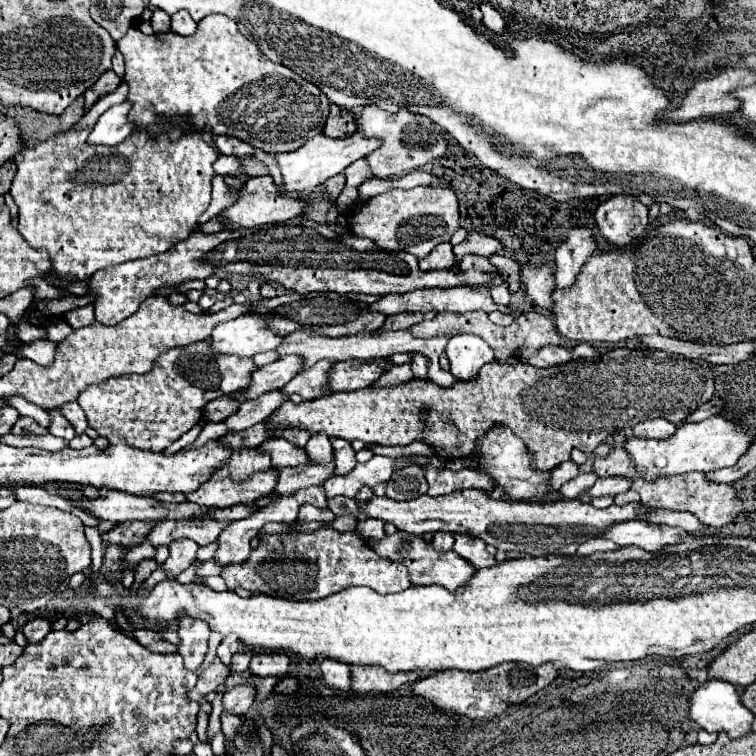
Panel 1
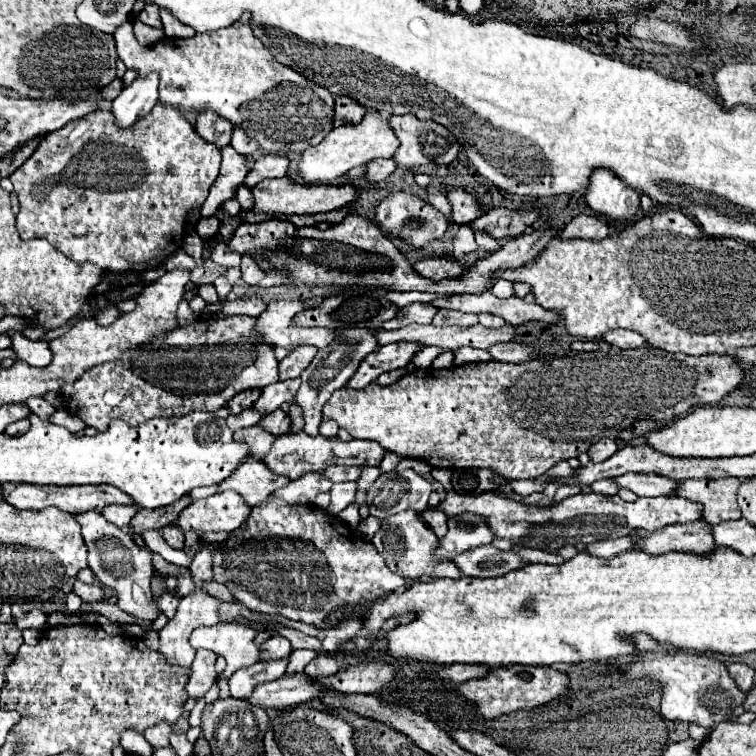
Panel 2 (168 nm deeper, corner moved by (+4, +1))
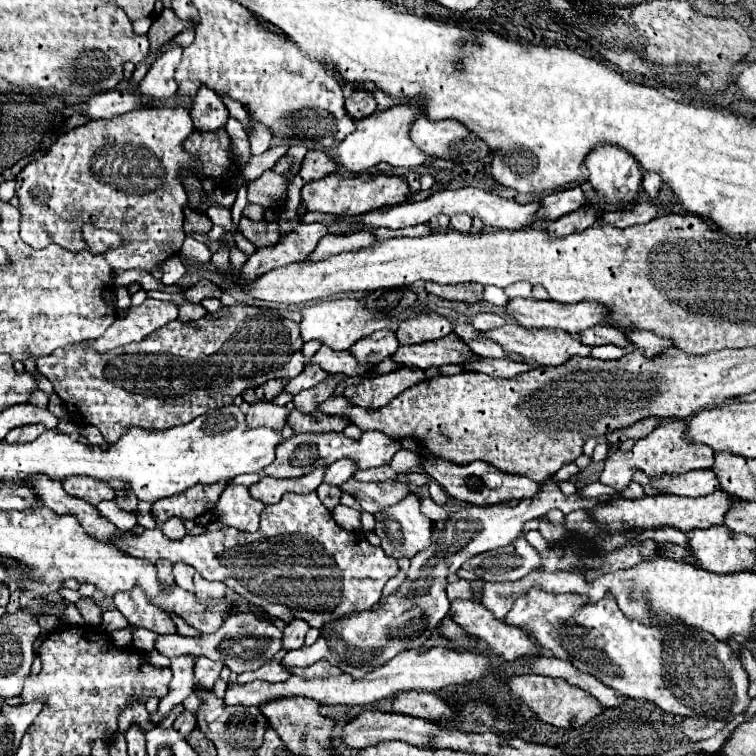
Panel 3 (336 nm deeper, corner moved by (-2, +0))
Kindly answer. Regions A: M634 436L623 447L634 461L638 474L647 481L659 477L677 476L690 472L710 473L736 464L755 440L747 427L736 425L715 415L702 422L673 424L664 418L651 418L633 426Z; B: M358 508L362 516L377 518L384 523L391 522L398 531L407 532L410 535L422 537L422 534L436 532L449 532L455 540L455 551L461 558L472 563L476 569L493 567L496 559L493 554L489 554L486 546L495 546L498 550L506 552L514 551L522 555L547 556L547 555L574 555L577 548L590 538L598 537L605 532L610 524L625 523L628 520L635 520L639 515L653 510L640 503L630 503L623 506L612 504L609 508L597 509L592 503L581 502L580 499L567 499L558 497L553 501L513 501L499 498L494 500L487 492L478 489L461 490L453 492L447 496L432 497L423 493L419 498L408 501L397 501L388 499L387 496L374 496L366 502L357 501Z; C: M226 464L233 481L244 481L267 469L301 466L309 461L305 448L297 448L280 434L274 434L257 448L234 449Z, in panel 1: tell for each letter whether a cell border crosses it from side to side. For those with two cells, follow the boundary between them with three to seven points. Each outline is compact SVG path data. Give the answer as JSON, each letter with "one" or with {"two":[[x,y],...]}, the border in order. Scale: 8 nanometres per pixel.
{"A":{"two":[[679,425],[671,435],[662,439],[634,436]]},"B":{"two":[[451,533],[473,534],[487,544]]},"C":{"two":[[256,450],[265,452],[270,457],[271,468]]}}

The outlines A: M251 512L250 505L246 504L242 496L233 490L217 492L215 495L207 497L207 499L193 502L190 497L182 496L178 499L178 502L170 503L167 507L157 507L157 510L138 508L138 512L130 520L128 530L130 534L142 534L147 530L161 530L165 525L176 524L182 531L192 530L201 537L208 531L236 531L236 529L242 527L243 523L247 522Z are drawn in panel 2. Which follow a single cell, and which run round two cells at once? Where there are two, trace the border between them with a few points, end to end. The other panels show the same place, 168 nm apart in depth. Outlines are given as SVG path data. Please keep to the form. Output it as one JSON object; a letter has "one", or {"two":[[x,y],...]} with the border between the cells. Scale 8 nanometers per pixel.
{"A":{"two":[[192,503],[179,513],[175,520],[176,523]]}}

